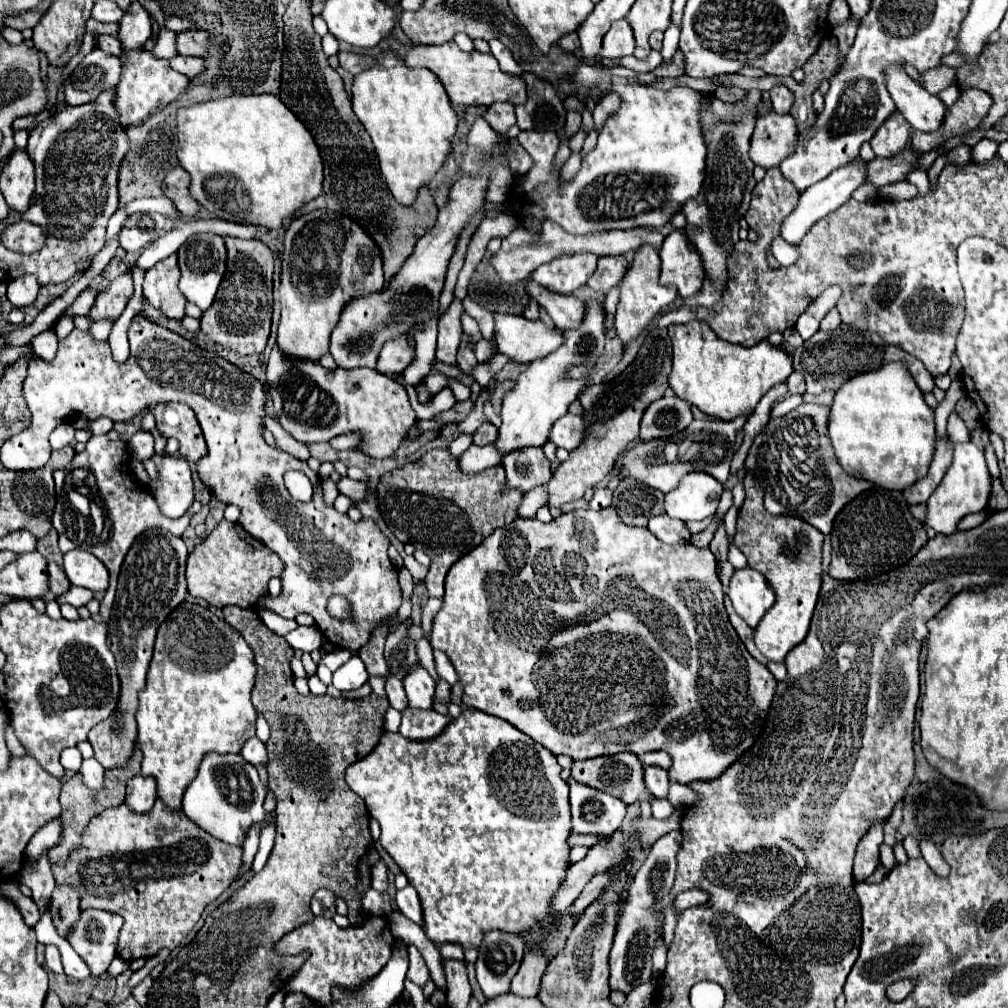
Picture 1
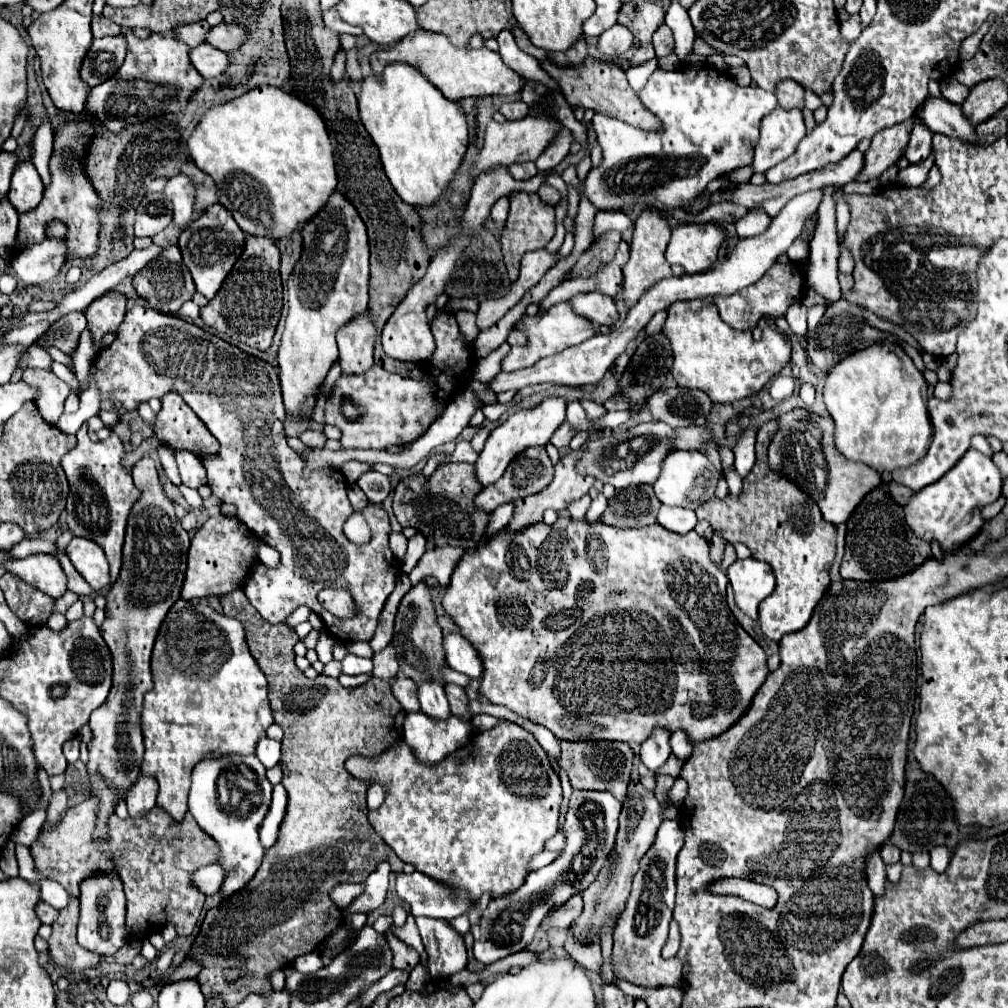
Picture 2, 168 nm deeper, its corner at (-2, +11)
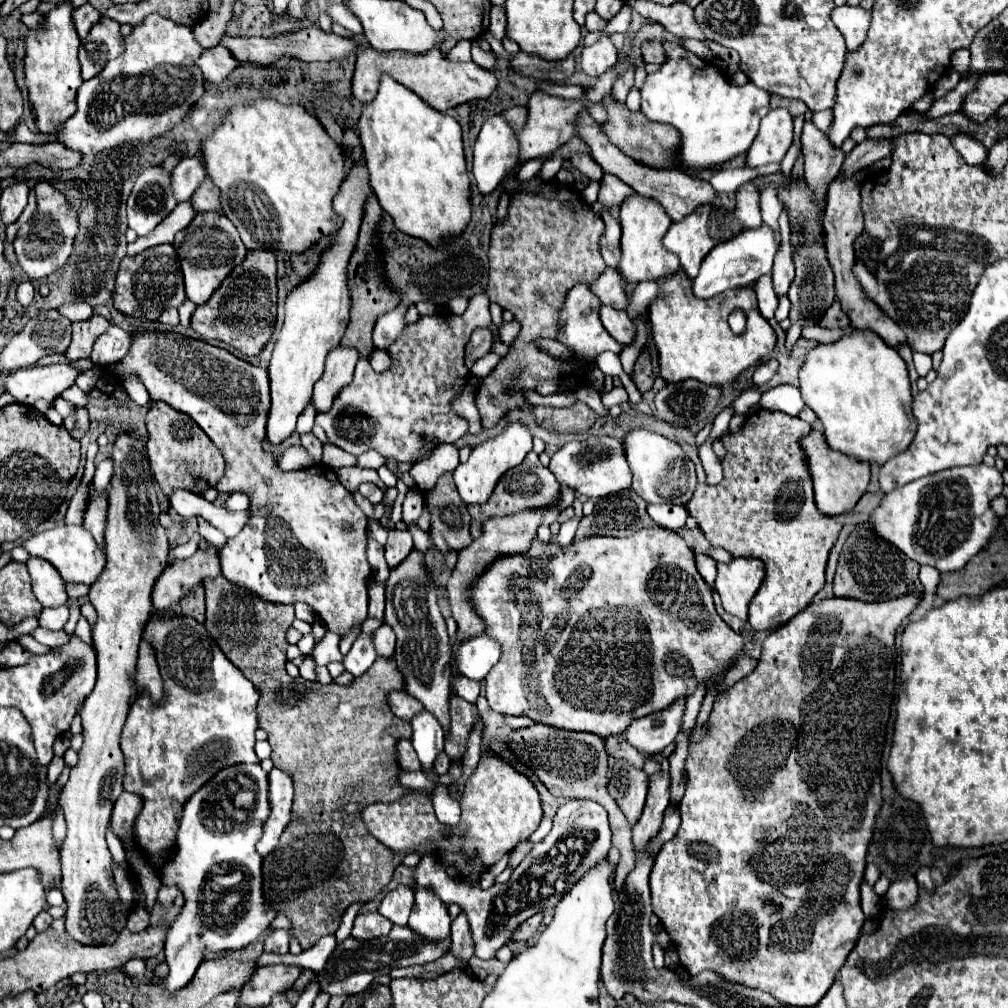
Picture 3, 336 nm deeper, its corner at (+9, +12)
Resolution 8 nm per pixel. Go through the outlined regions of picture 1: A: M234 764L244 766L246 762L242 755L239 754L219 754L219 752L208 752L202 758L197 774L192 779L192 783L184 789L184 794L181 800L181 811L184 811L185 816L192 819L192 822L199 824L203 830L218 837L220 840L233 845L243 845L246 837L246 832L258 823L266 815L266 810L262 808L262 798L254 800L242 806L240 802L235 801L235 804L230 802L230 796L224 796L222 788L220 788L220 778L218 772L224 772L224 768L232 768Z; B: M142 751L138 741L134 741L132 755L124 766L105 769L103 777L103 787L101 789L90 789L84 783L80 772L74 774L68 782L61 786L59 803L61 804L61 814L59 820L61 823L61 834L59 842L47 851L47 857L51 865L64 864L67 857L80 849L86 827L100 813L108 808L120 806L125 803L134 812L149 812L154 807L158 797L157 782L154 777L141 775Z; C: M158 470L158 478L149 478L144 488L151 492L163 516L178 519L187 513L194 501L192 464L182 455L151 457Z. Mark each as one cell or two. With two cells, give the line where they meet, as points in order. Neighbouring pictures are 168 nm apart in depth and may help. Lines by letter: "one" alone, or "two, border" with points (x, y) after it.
A: one
B: two, border (140, 773), (132, 775), (127, 780), (124, 802)
C: one

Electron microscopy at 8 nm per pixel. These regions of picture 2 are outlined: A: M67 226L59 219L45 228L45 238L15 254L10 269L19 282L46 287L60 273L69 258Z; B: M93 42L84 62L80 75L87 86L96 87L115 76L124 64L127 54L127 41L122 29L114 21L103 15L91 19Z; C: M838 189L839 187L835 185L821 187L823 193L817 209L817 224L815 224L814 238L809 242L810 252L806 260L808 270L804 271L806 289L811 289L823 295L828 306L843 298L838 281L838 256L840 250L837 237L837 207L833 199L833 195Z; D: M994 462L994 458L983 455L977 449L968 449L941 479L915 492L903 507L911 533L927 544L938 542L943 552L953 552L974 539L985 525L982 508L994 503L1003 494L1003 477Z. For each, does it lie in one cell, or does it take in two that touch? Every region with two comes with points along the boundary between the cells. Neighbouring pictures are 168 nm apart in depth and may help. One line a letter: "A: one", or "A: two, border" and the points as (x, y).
A: one
B: two, border (121, 33), (107, 35), (93, 38)
C: one
D: one

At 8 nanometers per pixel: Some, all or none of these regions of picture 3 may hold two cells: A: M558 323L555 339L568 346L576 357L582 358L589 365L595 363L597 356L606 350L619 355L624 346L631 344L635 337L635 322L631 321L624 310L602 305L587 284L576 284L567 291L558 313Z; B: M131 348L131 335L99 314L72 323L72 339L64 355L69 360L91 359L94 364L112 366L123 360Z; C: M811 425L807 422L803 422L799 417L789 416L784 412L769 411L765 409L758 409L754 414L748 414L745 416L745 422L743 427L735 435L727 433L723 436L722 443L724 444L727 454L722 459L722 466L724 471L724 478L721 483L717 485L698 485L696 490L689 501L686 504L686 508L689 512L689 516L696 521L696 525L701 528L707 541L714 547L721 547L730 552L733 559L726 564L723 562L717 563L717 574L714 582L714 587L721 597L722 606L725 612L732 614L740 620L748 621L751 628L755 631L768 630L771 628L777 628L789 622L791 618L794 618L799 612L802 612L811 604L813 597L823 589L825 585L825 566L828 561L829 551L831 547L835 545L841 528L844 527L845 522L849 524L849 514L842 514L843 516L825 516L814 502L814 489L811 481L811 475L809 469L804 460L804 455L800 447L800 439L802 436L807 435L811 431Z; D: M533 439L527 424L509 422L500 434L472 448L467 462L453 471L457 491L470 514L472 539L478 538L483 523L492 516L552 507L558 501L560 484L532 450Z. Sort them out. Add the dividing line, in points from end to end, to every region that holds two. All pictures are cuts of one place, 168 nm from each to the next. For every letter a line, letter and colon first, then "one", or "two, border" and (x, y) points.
A: two, border (602, 305), (598, 310), (602, 327), (623, 346)
B: two, border (111, 324), (92, 344), (90, 358)
C: two, border (733, 557), (756, 557), (763, 563), (765, 570), (763, 581), (748, 603), (748, 620)
D: two, border (531, 450), (520, 463), (511, 467), (498, 479), (489, 498), (485, 502), (466, 505)

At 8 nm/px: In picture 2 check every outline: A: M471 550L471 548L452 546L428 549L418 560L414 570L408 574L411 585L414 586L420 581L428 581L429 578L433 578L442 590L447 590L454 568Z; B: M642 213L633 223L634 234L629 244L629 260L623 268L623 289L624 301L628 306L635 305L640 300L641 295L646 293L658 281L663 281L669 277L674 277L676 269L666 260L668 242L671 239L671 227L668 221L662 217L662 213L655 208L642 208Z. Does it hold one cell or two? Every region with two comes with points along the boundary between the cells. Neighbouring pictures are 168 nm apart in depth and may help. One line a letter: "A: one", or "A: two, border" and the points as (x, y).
A: one
B: one

